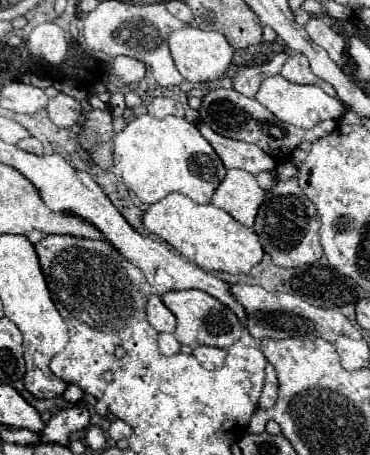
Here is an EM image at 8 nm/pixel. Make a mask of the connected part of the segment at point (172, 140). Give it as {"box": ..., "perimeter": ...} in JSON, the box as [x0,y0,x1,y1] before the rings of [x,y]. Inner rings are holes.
{"box":[114,114,226,204],"perimeter":[[[144,114],[132,118],[126,128],[114,134],[114,166],[120,170],[124,184],[144,204],[154,204],[170,192],[182,192],[198,204],[210,202],[216,186],[226,176],[226,168],[200,130],[178,116],[162,120]]]}

